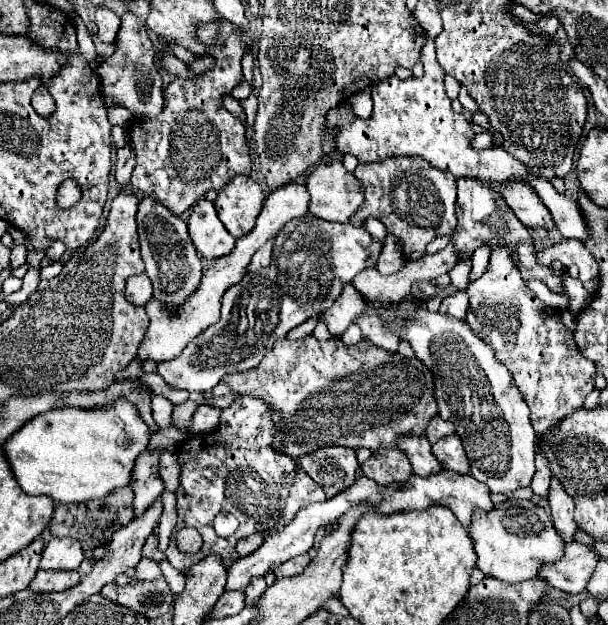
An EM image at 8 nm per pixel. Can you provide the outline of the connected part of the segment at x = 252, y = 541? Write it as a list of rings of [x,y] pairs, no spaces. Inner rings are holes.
[[[257,533],[257,535],[249,535],[249,537],[245,537],[245,539],[241,539],[239,543],[237,543],[237,553],[239,553],[239,557],[245,557],[245,555],[249,555],[249,553],[253,553],[257,547],[261,547],[261,543],[263,543],[265,539],[263,539],[263,535],[261,533]]]

